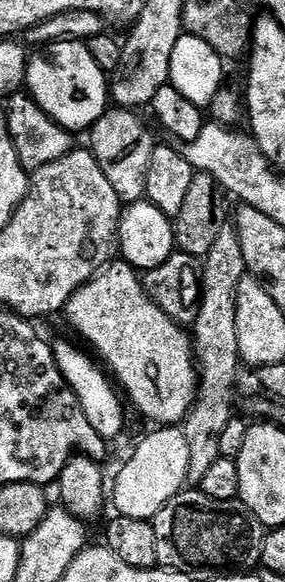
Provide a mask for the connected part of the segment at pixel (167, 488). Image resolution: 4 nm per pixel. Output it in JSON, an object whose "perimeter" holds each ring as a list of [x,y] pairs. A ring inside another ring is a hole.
{"perimeter":[[[163,425],[147,435],[135,447],[127,464],[119,471],[113,483],[113,499],[120,516],[125,519],[154,520],[161,509],[188,486],[189,441],[178,426]]]}

